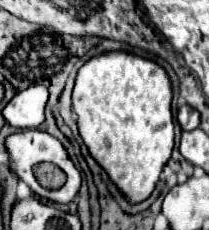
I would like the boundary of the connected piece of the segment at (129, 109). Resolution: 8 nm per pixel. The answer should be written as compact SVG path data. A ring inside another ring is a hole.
M126 51L100 53L76 75L72 111L78 115L78 131L90 155L130 201L144 201L154 191L174 147L172 81L166 69Z

